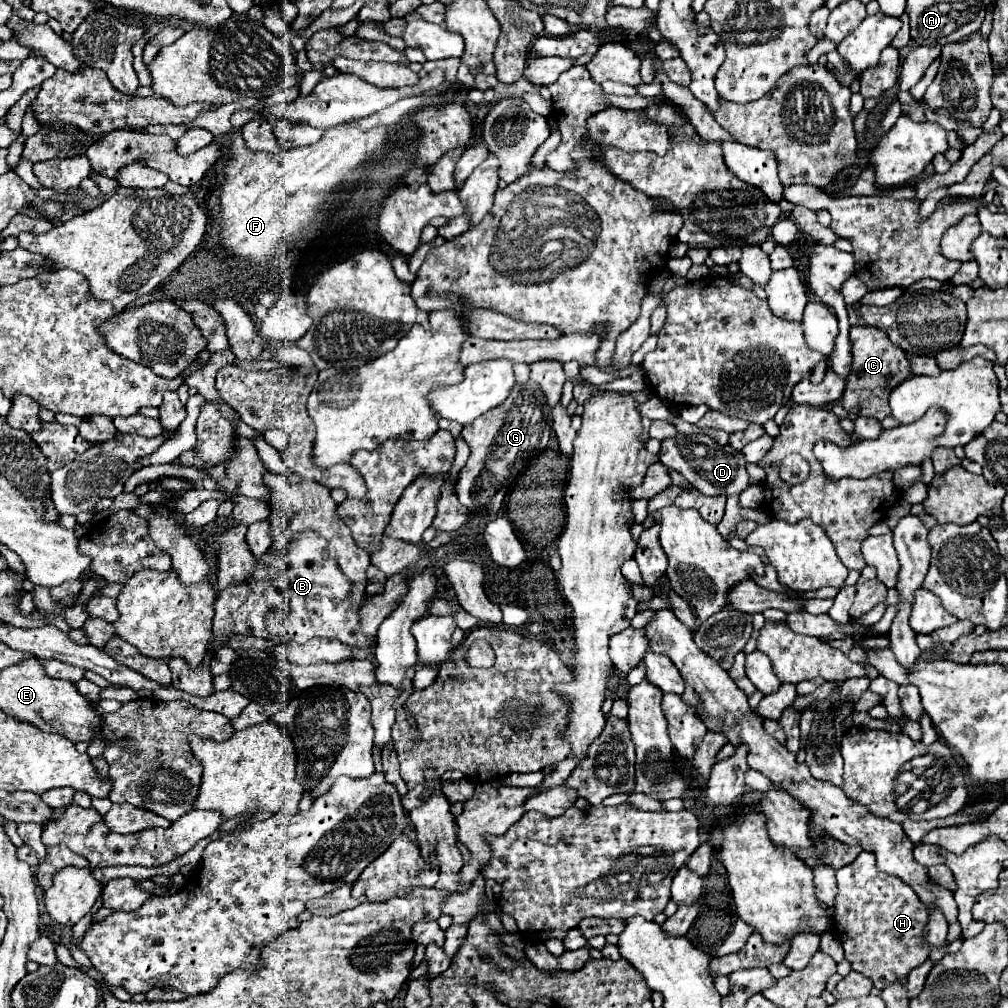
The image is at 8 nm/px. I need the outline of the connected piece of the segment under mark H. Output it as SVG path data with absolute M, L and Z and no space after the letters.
M861 851L853 863L837 871L837 885L839 893L833 905L833 929L835 935L841 939L844 958L851 963L851 969L867 975L875 987L885 989L897 979L903 979L911 969L919 967L929 959L929 945L923 941L923 927L927 923L927 907L923 901L905 885L899 877L881 873L875 865L875 855L869 851Z

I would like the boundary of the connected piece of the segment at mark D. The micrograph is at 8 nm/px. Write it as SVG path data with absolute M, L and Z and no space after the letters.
M679 433L675 439L665 439L661 443L659 459L663 465L677 469L703 495L731 497L731 495L741 495L745 489L751 487L751 477L745 469L743 453L731 449L729 445L715 445L715 447L707 449L707 453L703 457L699 457L695 453L695 437L691 437L691 435L685 437Z

